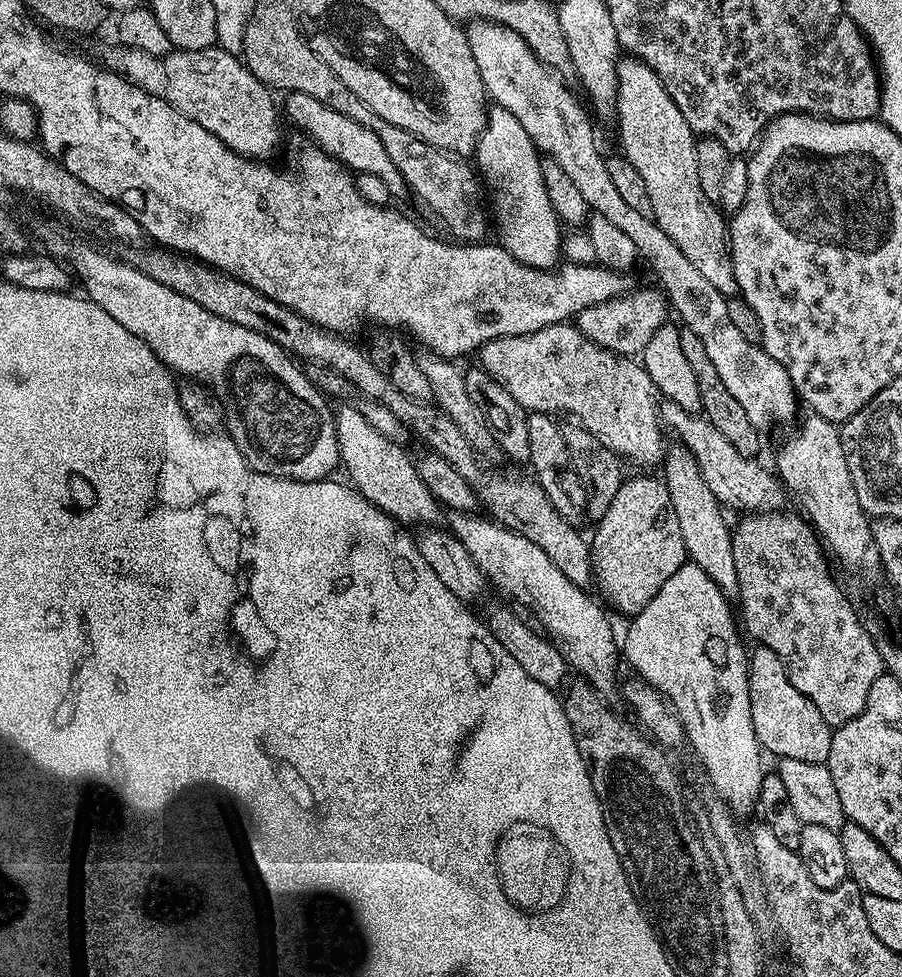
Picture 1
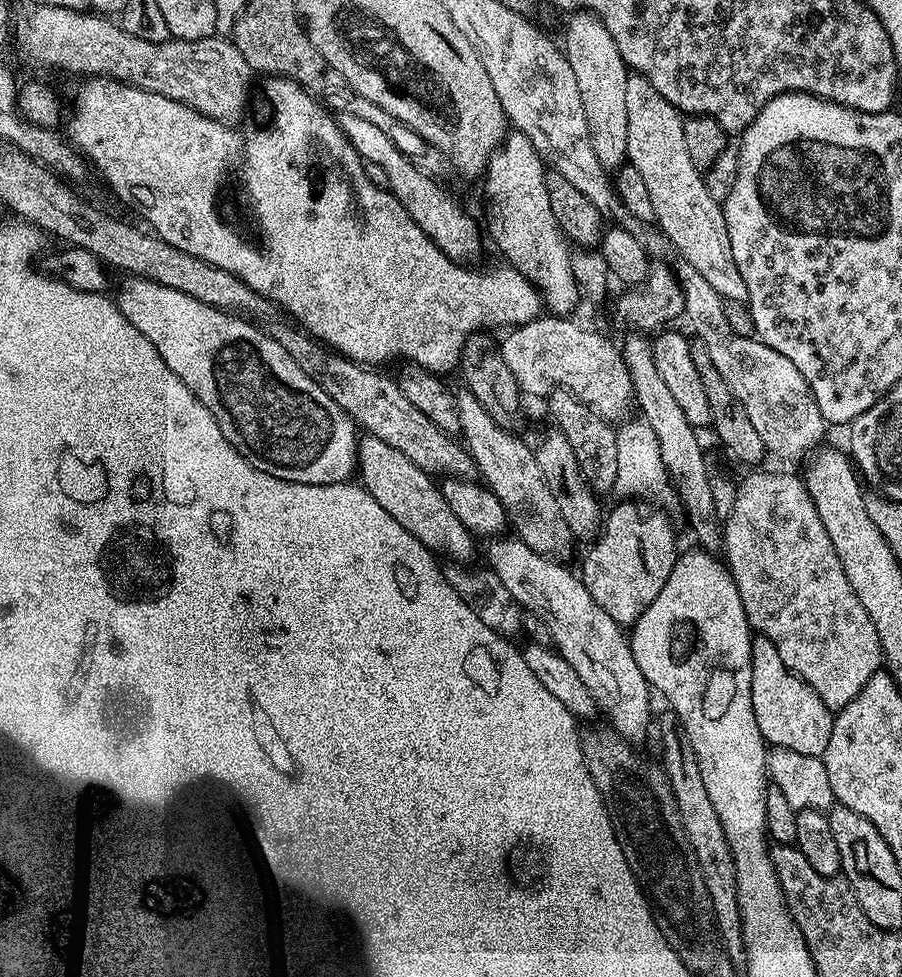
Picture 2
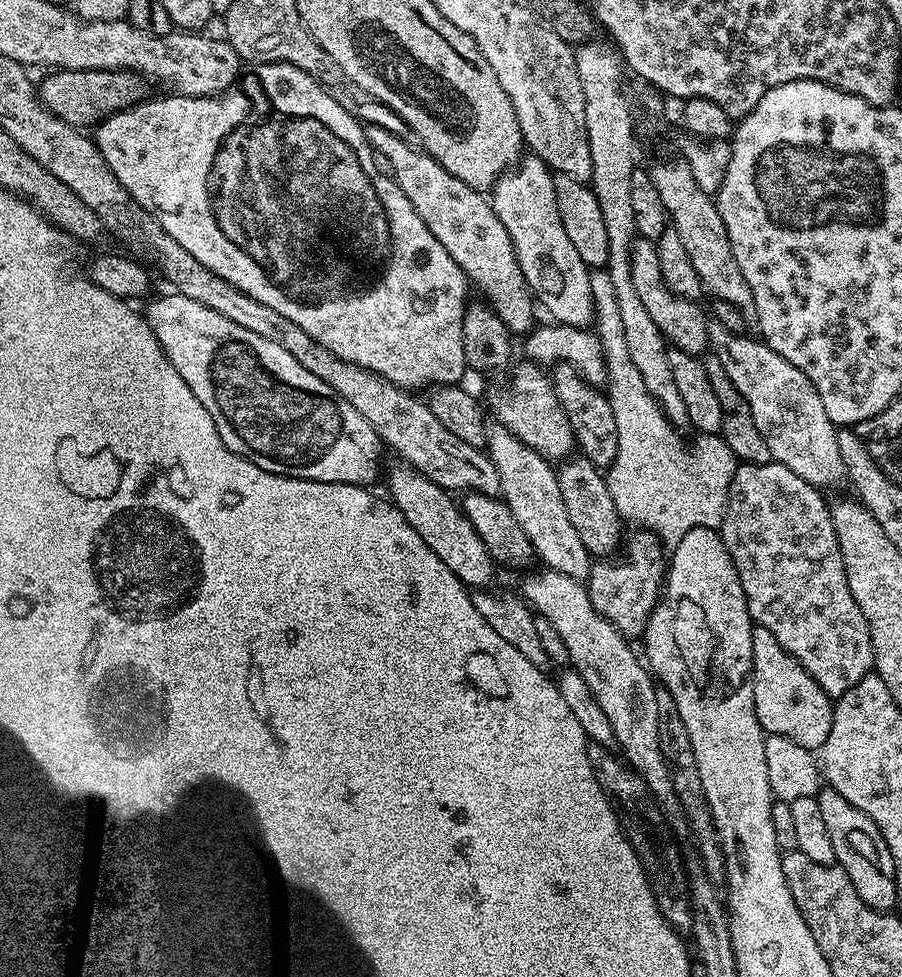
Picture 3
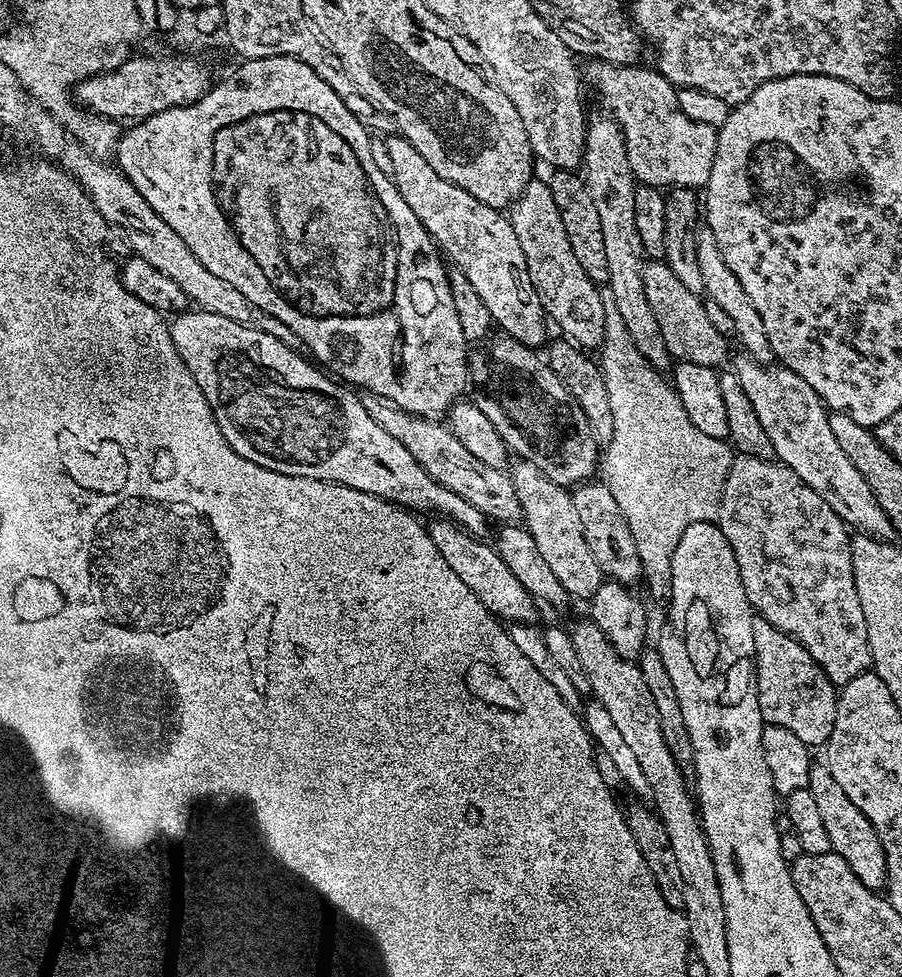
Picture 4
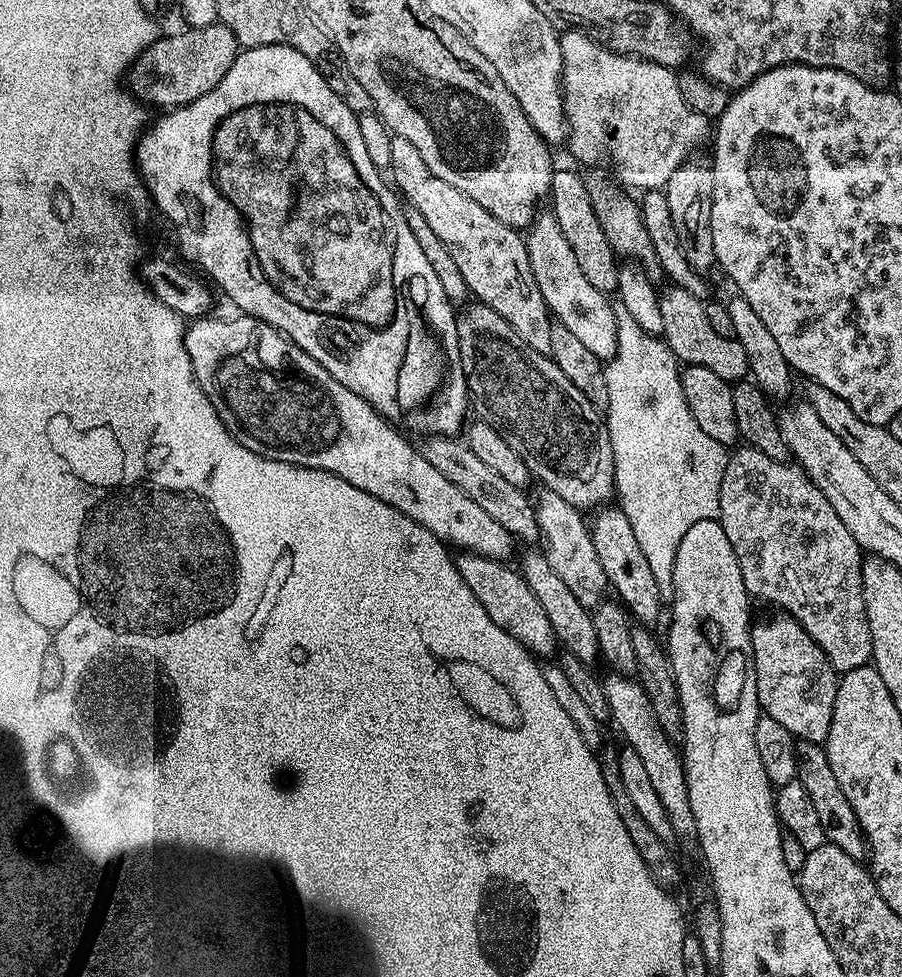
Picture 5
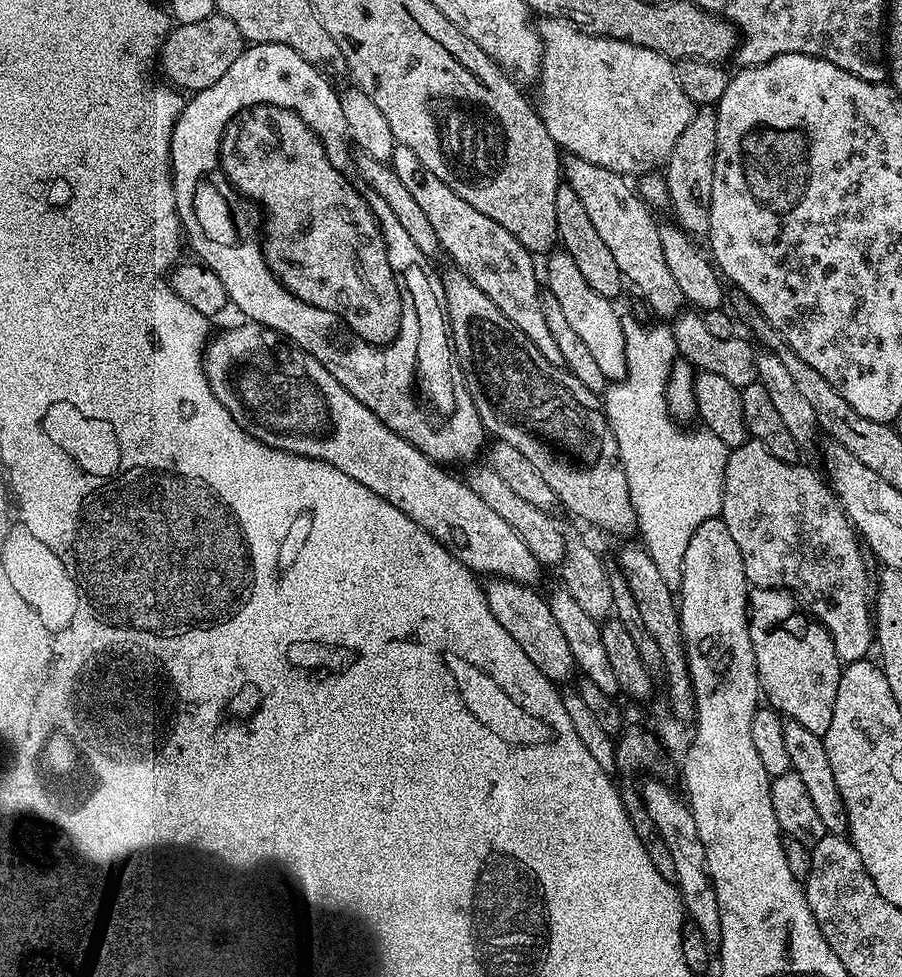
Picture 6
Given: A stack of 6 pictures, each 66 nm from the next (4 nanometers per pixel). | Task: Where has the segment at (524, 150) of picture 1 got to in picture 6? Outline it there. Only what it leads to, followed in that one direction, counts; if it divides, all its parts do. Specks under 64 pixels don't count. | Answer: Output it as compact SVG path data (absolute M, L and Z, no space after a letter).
M556 250L547 257L547 260L548 269L545 272L543 269L542 272L542 280L547 291L552 292L554 298L558 298L558 306L562 306L571 328L592 352L605 381L621 380L626 374L626 340L622 334L621 313L616 312L617 305L602 294L597 294L591 286L586 286L586 278L582 278L578 265L574 262L574 258L570 258L570 254Z

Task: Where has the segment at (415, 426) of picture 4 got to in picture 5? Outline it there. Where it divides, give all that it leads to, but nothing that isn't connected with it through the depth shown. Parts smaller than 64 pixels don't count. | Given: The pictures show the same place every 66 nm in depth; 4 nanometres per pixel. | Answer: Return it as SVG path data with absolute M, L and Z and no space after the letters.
M429 436L424 442L422 451L426 462L430 462L438 474L450 478L450 482L454 482L454 486L458 486L466 498L474 498L474 502L478 502L478 506L482 506L482 510L486 510L486 514L490 514L490 518L499 522L513 538L517 541L525 540L528 546L535 545L532 543L541 539L536 510L533 501L524 497L525 489L510 486L510 482L505 482L494 470L485 466L463 439L456 436Z

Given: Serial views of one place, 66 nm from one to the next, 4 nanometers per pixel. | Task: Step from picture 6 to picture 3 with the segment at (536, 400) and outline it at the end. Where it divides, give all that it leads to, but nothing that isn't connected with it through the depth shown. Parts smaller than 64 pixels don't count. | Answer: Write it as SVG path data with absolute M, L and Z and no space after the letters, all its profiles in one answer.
M523 362L516 369L511 369L512 377L508 384L496 388L488 396L488 404L492 407L495 423L502 425L512 435L532 447L538 454L549 461L560 462L573 455L576 448L574 430L566 418L566 410L558 402L558 394L554 390L551 379L544 376L539 367L531 362Z

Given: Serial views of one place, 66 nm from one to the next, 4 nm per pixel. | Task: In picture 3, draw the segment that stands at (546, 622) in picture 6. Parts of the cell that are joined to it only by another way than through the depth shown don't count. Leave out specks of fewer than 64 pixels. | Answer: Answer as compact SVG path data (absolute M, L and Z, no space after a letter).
M403 462L397 463L397 468L388 476L388 492L396 509L418 530L418 538L450 566L452 573L457 576L465 586L472 590L485 589L496 576L498 565L492 555L482 546L482 538L478 538L478 530L470 526L464 517L463 507L454 501L453 493L447 488L439 488L430 478L426 478L419 470Z

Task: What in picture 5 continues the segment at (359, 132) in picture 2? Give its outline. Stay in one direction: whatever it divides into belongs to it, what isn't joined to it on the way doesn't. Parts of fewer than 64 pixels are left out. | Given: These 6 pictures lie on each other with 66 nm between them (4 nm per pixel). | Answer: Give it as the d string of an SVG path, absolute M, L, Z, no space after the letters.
M392 136L390 162L392 163L390 176L393 176L391 179L394 184L394 179L396 179L395 187L398 189L399 195L405 201L408 199L407 203L410 207L418 210L418 214L422 214L422 218L426 218L430 230L434 230L434 234L438 234L438 238L442 238L446 250L450 250L450 258L454 258L458 270L462 270L462 278L466 278L469 293L479 303L485 304L487 308L493 308L499 316L506 318L506 322L510 322L510 326L516 331L518 338L522 338L522 342L526 342L531 348L542 354L547 354L550 350L550 326L554 320L542 298L542 290L538 290L538 282L534 282L534 270L530 270L530 258L525 237L517 229L498 222L498 218L494 218L494 214L490 214L490 210L482 210L482 206L478 206L478 202L474 202L474 198L466 198L466 194L462 194L462 190L454 190L454 186L442 182L442 178L430 174L430 166L426 166L426 162L422 162L422 154L418 154L417 148L410 142L406 142L406 138Z

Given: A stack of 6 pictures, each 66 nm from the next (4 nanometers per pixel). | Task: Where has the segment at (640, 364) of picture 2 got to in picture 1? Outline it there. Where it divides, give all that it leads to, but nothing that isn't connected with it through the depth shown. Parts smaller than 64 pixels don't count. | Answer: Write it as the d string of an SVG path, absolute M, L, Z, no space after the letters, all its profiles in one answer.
M683 446L669 447L662 457L662 479L666 490L670 490L670 502L682 529L682 542L686 542L688 560L697 564L729 598L739 597L738 570L734 566L734 546L732 545L732 528L724 517L725 509L720 500L714 498L714 490L706 486L702 470L691 452Z

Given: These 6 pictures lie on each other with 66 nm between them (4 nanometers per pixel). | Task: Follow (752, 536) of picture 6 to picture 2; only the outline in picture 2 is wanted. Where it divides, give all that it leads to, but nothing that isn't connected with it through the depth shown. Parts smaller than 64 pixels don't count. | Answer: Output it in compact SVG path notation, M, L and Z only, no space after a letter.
M752 470L748 477L741 482L740 488L735 489L727 509L728 517L722 520L722 553L726 561L726 567L731 572L734 582L738 586L738 598L742 598L742 610L746 610L748 627L753 633L770 638L774 642L774 650L782 657L782 662L795 676L800 676L822 698L822 702L828 707L829 712L835 714L848 705L851 700L870 682L870 678L882 668L882 653L878 634L874 622L870 622L870 614L866 614L866 606L858 602L858 594L850 586L846 578L846 570L842 570L842 562L834 550L834 542L830 542L830 534L826 534L826 526L822 526L822 518L818 518L818 510L814 507L814 500L806 490L803 479L799 475L791 476L788 472L760 472L764 470Z

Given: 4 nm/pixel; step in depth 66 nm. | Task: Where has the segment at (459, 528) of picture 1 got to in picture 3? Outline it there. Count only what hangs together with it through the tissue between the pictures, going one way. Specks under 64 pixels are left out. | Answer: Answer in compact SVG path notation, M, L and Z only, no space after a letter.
M529 571L525 575L529 576L524 580L523 599L531 605L536 616L548 619L551 625L558 630L559 637L562 638L569 651L568 664L575 668L578 674L582 674L582 682L586 682L586 686L590 686L590 694L594 694L594 698L598 698L598 706L602 706L606 718L610 718L610 726L614 726L616 743L622 756L622 751L624 751L625 757L623 756L623 759L626 761L627 767L635 769L637 774L646 782L652 799L662 809L665 817L671 818L671 831L673 828L676 832L687 833L688 822L681 815L680 803L674 792L674 782L670 778L668 763L662 754L662 746L658 738L657 685L654 683L651 671L638 655L637 649L635 652L628 645L631 644L629 637L623 636L614 625L606 622L606 618L602 618L602 614L598 614L598 610L594 610L594 606L590 606L587 587L581 581L554 571L536 571Z

